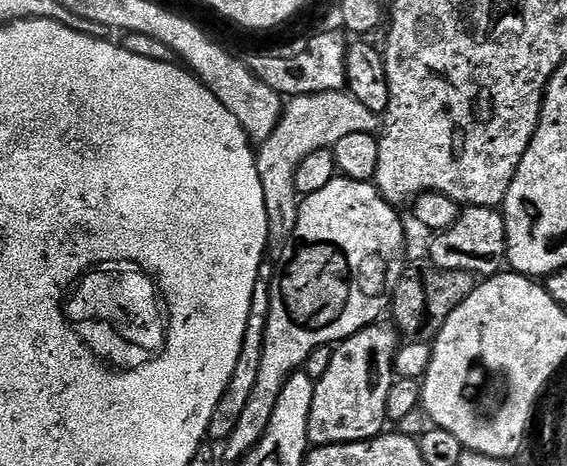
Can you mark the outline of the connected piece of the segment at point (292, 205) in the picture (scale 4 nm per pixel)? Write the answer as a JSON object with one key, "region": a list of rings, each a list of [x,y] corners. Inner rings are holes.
{"region":[[[343,90],[293,96],[283,106],[277,127],[266,141],[259,144],[255,154],[257,172],[264,187],[264,205],[268,209],[271,236],[290,237],[296,229],[300,196],[295,177],[300,162],[317,149],[332,149],[340,139],[350,134],[375,134],[379,127],[380,117]]]}

